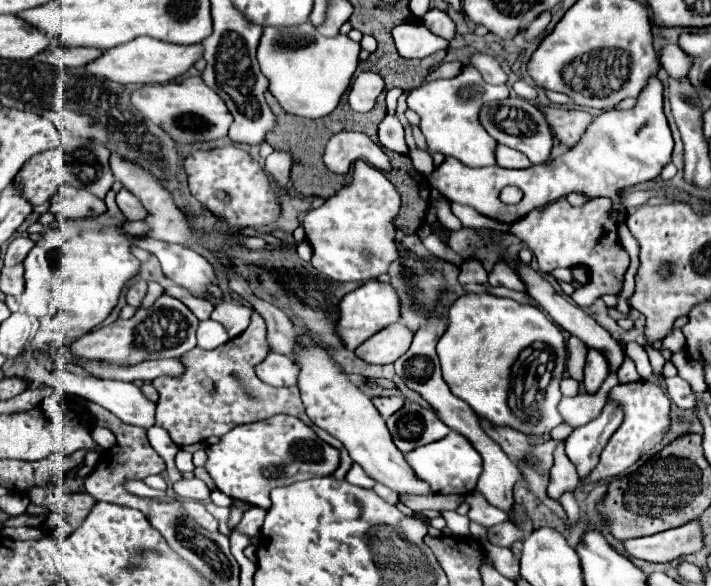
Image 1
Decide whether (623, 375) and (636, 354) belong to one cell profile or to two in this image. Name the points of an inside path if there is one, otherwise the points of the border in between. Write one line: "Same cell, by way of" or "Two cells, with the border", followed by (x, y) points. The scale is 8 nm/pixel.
Two cells, with the border (625, 357), (630, 358), (630, 360), (634, 362), (634, 364), (636, 365), (636, 370), (638, 371), (638, 374), (641, 376), (641, 380)

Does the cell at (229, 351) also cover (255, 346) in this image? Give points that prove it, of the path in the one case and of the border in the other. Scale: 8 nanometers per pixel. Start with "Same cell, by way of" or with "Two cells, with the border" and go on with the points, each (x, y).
Same cell, by way of (242, 353)

